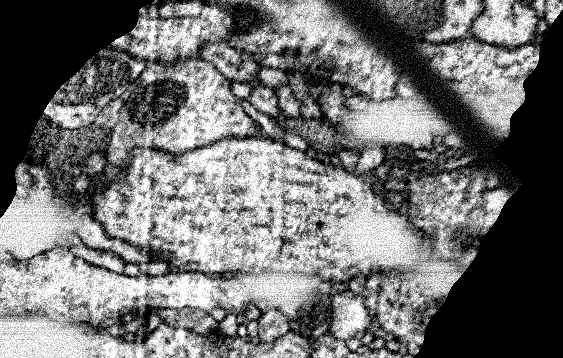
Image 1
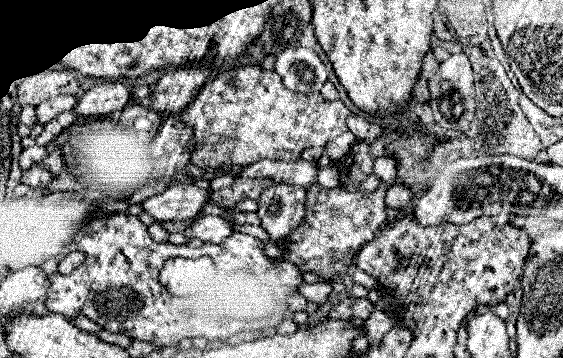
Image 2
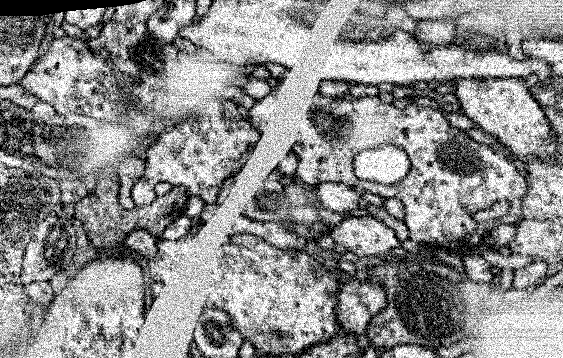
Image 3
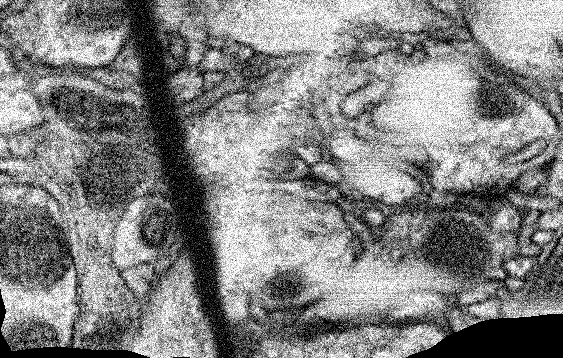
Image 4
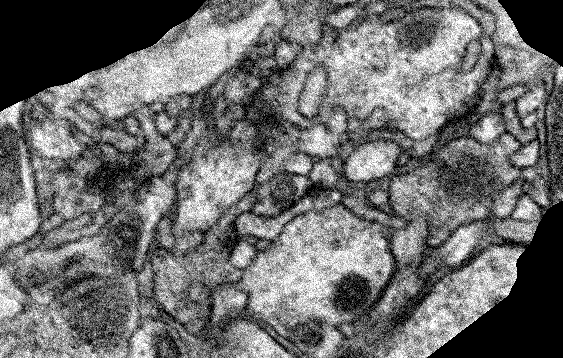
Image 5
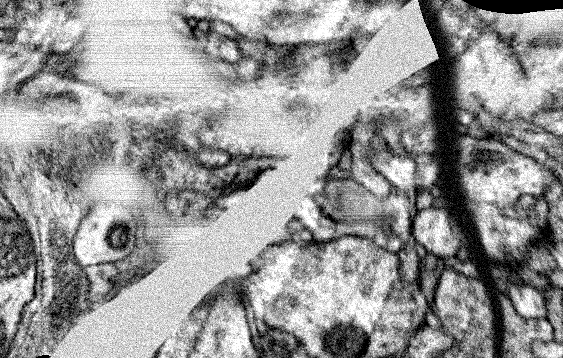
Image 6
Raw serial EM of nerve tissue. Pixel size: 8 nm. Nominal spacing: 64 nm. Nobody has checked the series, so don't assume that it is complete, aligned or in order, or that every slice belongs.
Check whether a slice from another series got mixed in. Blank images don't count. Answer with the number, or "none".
1

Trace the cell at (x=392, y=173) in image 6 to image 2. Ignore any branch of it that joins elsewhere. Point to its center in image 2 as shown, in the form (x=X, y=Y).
(x=210, y=229)

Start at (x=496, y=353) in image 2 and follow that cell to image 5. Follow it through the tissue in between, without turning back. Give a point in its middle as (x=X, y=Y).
(x=51, y=139)

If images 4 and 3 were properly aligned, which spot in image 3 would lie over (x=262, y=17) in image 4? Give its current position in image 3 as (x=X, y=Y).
(x=221, y=24)

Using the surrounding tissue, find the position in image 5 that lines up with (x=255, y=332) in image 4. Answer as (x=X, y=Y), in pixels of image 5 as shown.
(x=354, y=346)

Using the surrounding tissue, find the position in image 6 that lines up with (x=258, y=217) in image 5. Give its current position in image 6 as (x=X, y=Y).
(x=318, y=210)

